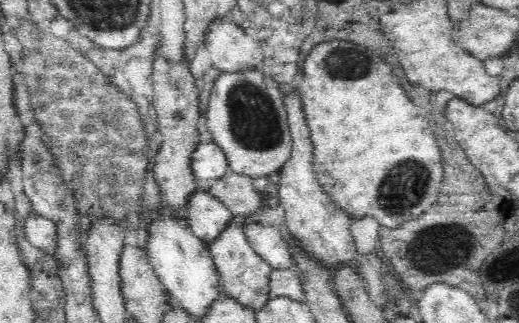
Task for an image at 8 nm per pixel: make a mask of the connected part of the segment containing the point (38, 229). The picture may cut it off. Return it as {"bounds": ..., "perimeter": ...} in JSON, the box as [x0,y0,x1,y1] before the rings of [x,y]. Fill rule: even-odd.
{"bounds":[24,211,59,258],"perimeter":[[[35,211],[27,216],[24,223],[26,239],[31,246],[45,252],[45,255],[56,258],[59,246],[57,246],[57,223],[55,221],[39,216]]]}

